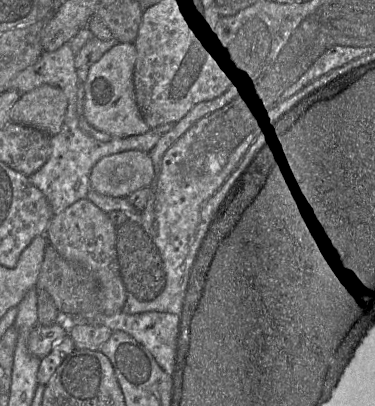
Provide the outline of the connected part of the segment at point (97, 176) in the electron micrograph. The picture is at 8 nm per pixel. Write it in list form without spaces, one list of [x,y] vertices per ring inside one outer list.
[[[128,150],[100,159],[90,174],[91,190],[113,198],[126,198],[133,192],[151,188],[154,167],[148,153]]]

